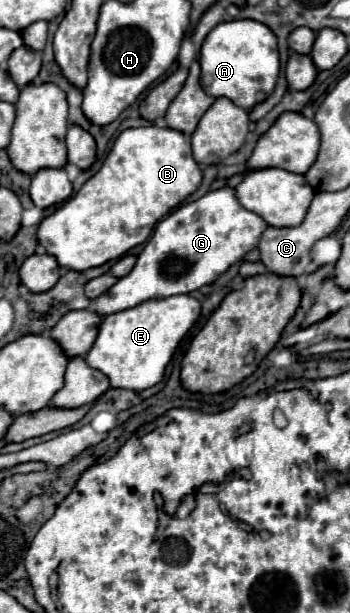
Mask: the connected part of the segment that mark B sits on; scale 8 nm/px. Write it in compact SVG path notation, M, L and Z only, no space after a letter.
M159 126L127 128L115 140L101 170L81 186L75 198L39 224L39 244L57 258L59 266L77 272L117 260L143 244L155 224L191 196L201 180L203 172L193 160L185 134Z

